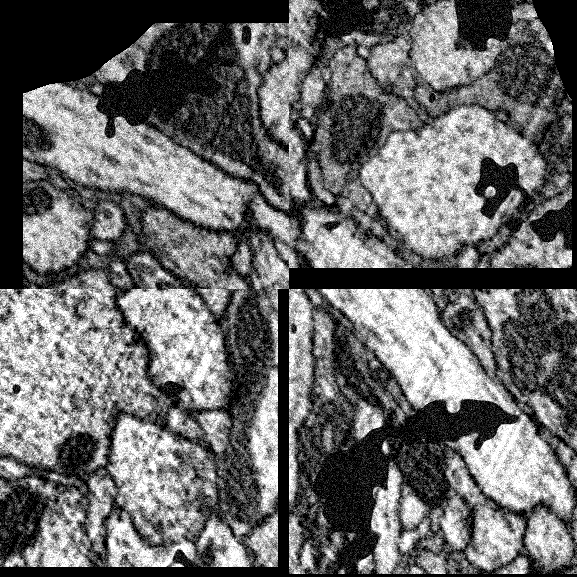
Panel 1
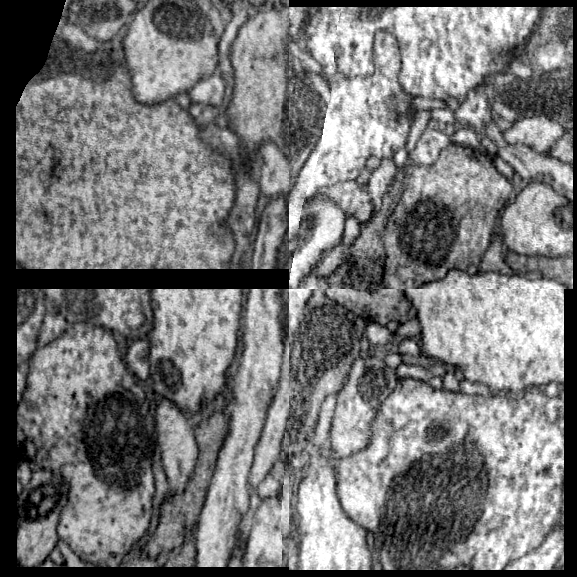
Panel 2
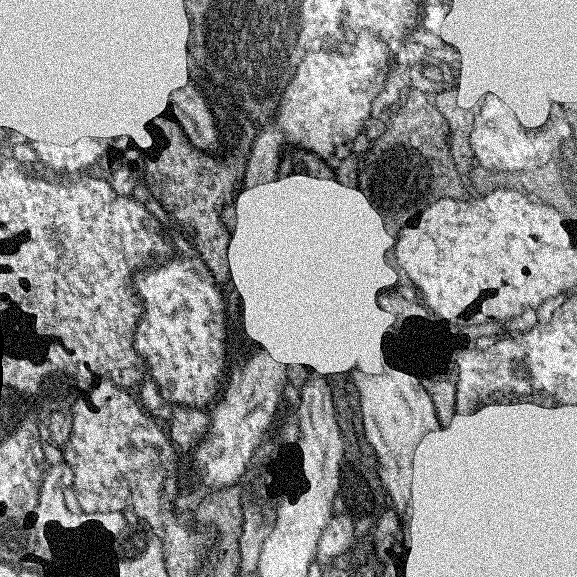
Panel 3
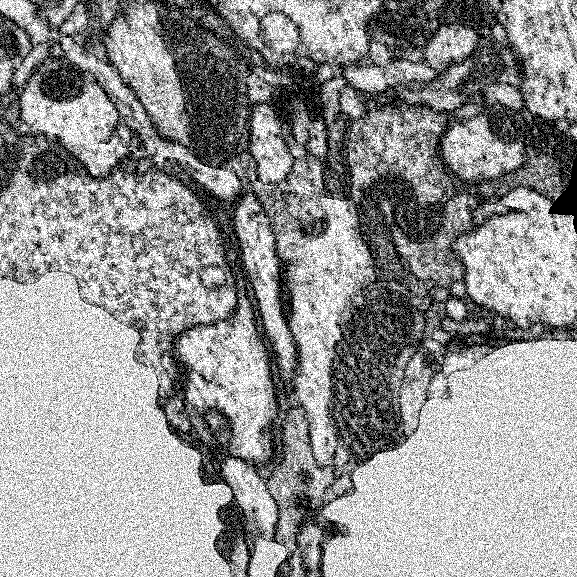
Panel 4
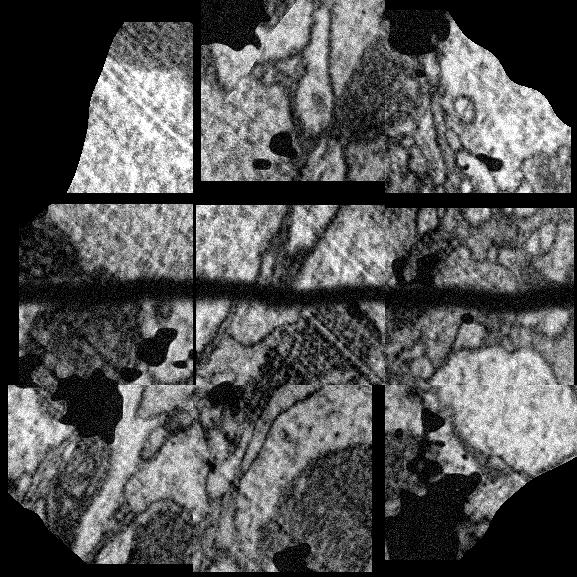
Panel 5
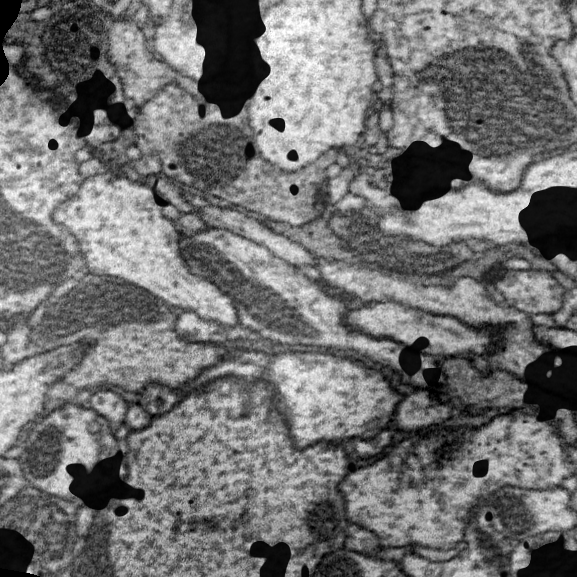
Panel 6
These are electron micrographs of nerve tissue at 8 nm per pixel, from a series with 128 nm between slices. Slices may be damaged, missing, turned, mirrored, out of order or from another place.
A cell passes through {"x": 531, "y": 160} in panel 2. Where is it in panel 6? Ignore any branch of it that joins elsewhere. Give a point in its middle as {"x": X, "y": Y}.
{"x": 160, "y": 0}

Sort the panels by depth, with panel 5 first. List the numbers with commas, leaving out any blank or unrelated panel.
5, 4, 2, 6, 3, 1

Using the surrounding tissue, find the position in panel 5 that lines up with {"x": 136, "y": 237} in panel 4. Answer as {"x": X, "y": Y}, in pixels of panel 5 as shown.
{"x": 217, "y": 130}

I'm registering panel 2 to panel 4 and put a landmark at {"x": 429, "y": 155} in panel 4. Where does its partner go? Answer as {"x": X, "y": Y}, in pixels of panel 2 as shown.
{"x": 479, "y": 214}

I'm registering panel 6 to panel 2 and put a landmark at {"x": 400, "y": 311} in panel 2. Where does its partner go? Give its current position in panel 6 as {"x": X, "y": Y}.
{"x": 318, "y": 160}

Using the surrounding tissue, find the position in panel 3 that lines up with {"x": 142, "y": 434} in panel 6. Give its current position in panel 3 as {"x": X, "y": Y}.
{"x": 112, "y": 182}

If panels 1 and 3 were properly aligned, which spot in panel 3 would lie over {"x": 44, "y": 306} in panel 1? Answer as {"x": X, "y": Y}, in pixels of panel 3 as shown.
{"x": 58, "y": 244}

